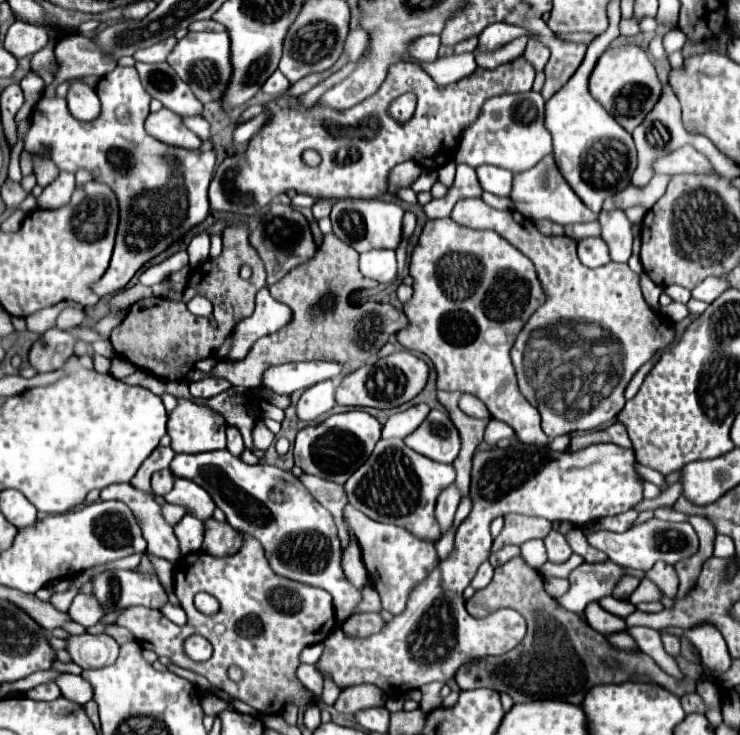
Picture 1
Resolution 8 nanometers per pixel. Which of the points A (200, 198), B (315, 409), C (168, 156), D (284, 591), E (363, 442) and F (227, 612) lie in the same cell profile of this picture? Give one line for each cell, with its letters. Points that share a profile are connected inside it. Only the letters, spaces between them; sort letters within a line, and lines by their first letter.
A C
B
D F
E

